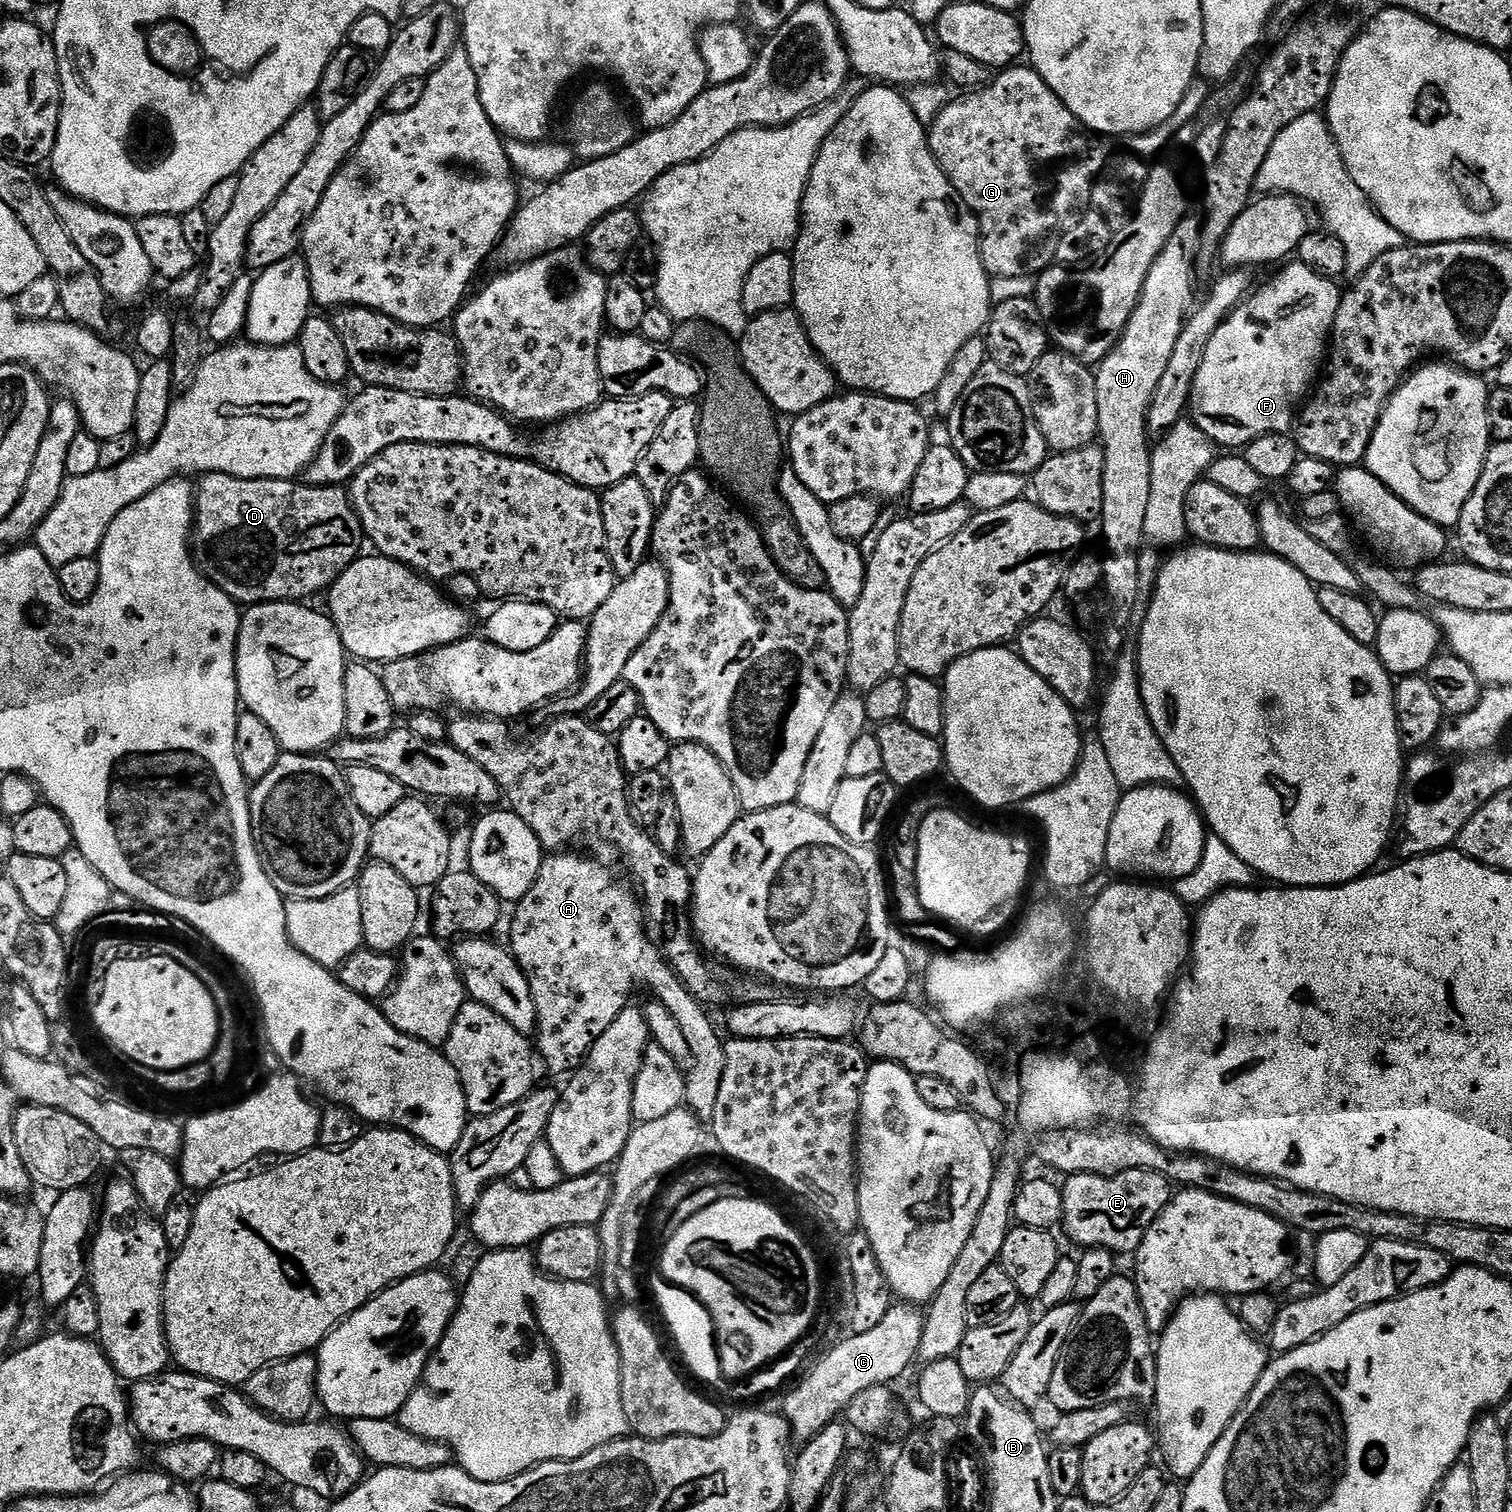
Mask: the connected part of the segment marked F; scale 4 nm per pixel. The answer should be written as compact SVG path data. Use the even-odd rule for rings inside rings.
M1299 262L1285 263L1280 270L1280 274L1261 290L1260 296L1249 295L1229 315L1226 326L1221 326L1212 335L1208 354L1196 375L1196 387L1190 401L1191 411L1197 412L1194 423L1212 439L1213 444L1224 450L1243 450L1263 436L1293 431L1294 417L1321 371L1320 359L1323 356L1325 359L1332 327L1340 312L1342 288L1336 280L1325 280L1310 270L1310 266Z

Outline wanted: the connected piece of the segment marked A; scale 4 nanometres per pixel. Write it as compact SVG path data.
M561 850L555 854L548 854L545 855L544 861L540 864L540 869L538 870L538 878L534 882L534 886L530 886L530 890L528 893L526 893L520 901L515 905L516 913L512 916L512 924L516 928L524 928L524 956L522 955L522 967L525 972L530 974L530 979L532 982L532 985L530 986L530 994L534 998L534 1006L536 1007L536 1030L534 1033L534 1048L535 1051L538 1053L539 1059L542 1061L544 1059L544 1064L546 1067L549 1068L552 1072L565 1072L565 1074L571 1073L573 1071L574 1066L579 1065L581 1061L583 1061L584 1057L587 1056L588 1051L590 1050L590 1046L594 1046L594 1042L601 1036L602 1034L606 1034L606 1026L610 1026L610 1022L614 1022L614 1018L618 1018L618 1014L623 1010L623 1008L629 1007L630 1001L628 1000L632 996L632 991L635 990L635 988L649 988L650 991L652 991L651 995L655 997L655 999L660 1001L660 1004L662 1006L666 1006L666 1010L670 1010L670 1014L674 1014L674 1022L678 1022L678 1030L682 1030L682 1035L686 1037L686 1046L690 1050L690 1054L692 1055L692 1063L690 1067L687 1069L686 1072L686 1079L684 1082L684 1104L688 1107L688 1109L691 1110L696 1115L696 1119L701 1122L708 1122L711 1121L712 1115L714 1114L714 1105L718 1102L718 1090L722 1086L722 1074L724 1073L724 1045L725 1041L723 1039L720 1040L720 1036L718 1033L716 1033L716 1028L714 1025L712 1025L712 1020L710 1017L707 1016L706 1013L704 1013L705 1005L701 1003L701 1001L696 999L696 996L694 994L690 994L690 990L686 990L684 988L684 985L681 984L678 977L676 977L676 972L674 969L670 967L668 964L668 961L661 949L658 947L658 944L655 944L654 941L651 940L650 937L648 937L648 932L646 929L644 929L644 915L646 915L645 909L642 907L642 900L639 895L636 896L634 893L631 892L630 889L627 888L626 885L623 884L622 881L616 880L616 876L614 873L611 872L608 868L603 868L602 865L599 864L596 860L587 860L584 856L575 856L574 853L572 853L572 850Z

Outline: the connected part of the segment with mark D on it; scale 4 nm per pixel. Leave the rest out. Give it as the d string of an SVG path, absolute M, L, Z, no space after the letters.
M209 472L199 480L196 519L190 537L194 559L200 571L237 605L307 601L307 596L331 589L332 583L357 560L362 552L360 547L366 544L362 522L343 487L318 488L296 480L243 480L221 472Z

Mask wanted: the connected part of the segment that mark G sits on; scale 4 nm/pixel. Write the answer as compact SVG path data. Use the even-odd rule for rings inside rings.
M1009 66L997 71L984 87L965 91L963 94L957 95L960 96L957 100L956 97L949 99L948 104L942 109L940 115L931 123L930 131L928 132L928 145L932 148L932 153L936 161L939 162L940 169L948 175L948 181L956 187L957 194L963 198L964 204L976 215L976 220L980 224L980 257L989 277L1039 277L1040 273L1047 270L1047 268L1053 267L1056 251L1058 250L1058 242L1062 242L1066 230L1073 228L1080 221L1081 216L1089 211L1092 187L1100 179L1100 173L1106 167L1104 152L1100 149L1099 144L1101 141L1081 124L1080 119L1064 105L1062 98L1058 98L1058 94L1054 94L1054 90L1050 90L1050 86L1046 86L1046 82L1039 76L1035 68L1031 66L1020 67Z

